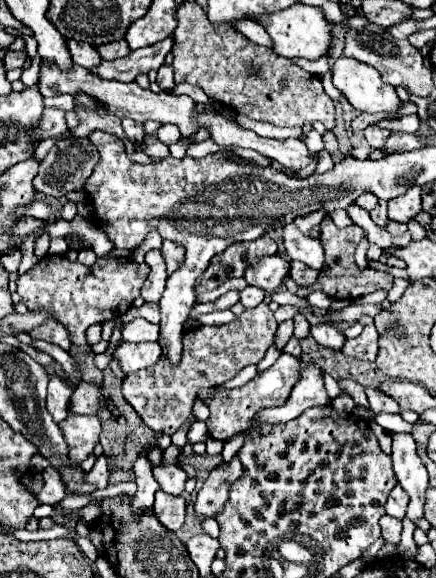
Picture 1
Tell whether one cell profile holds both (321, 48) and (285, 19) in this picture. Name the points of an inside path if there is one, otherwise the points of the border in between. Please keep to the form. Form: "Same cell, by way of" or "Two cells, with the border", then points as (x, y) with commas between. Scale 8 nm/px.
Same cell, by way of (296, 24)

